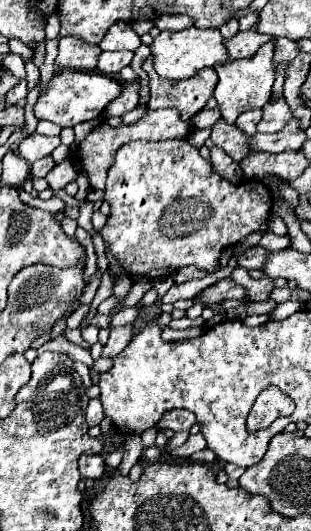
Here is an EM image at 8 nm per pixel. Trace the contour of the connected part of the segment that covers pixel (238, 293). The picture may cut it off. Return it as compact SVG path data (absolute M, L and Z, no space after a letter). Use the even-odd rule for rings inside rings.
M222 279L222 281L214 283L212 287L206 287L204 293L202 293L202 299L204 299L204 303L208 303L208 305L220 303L220 301L224 301L224 299L250 301L250 299L248 299L248 291L246 291L242 285L232 283L230 279Z

